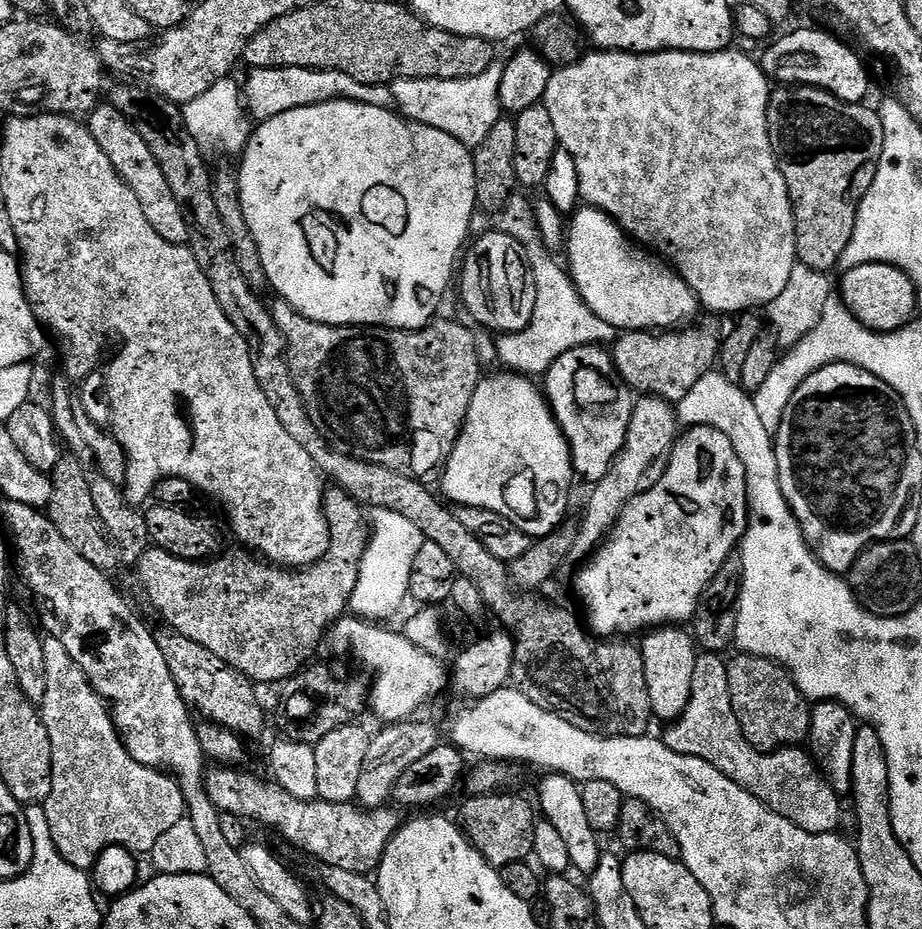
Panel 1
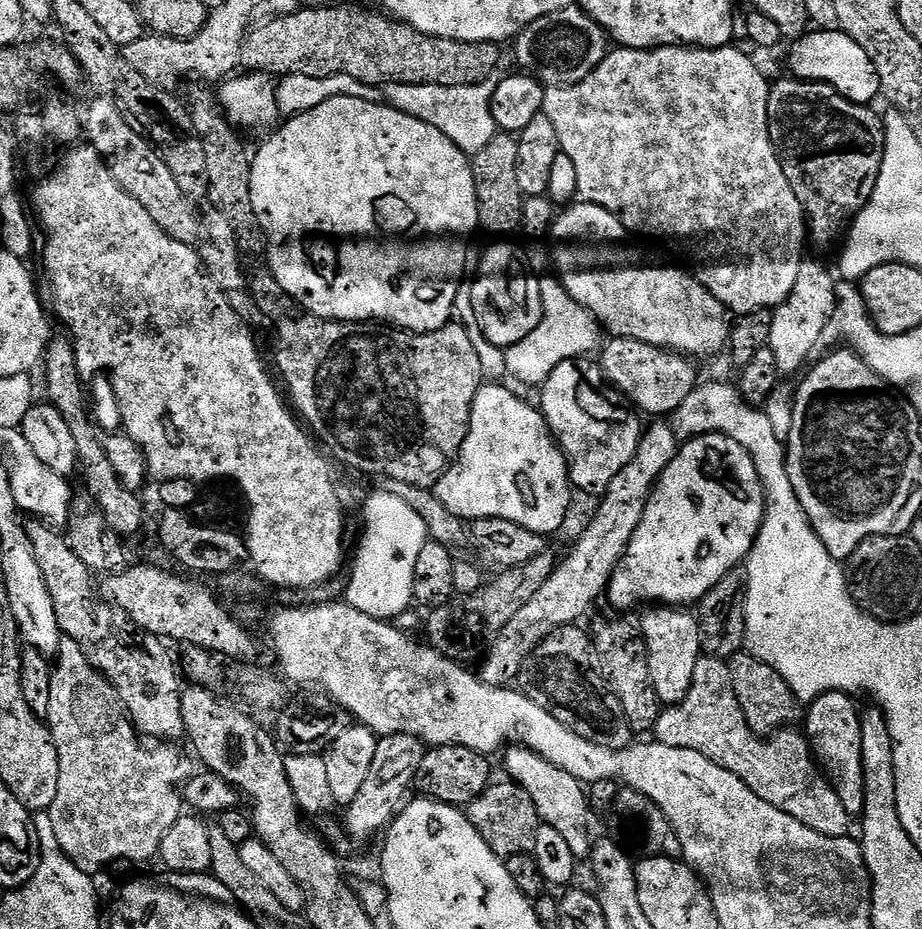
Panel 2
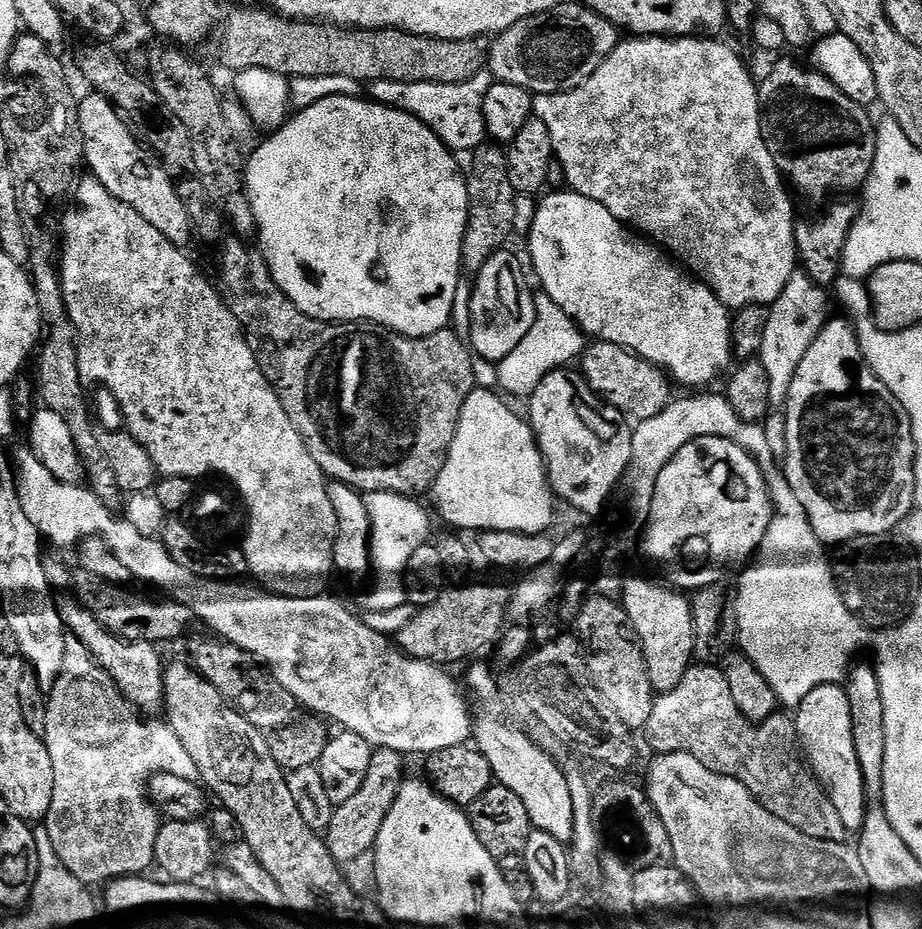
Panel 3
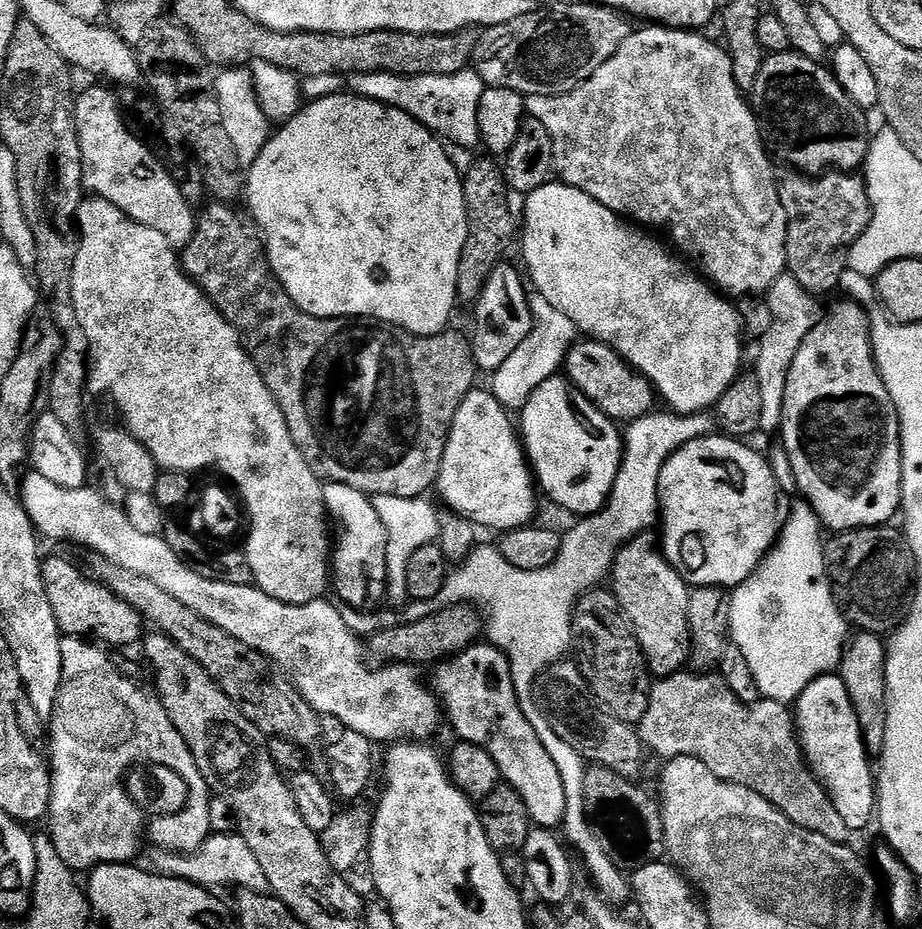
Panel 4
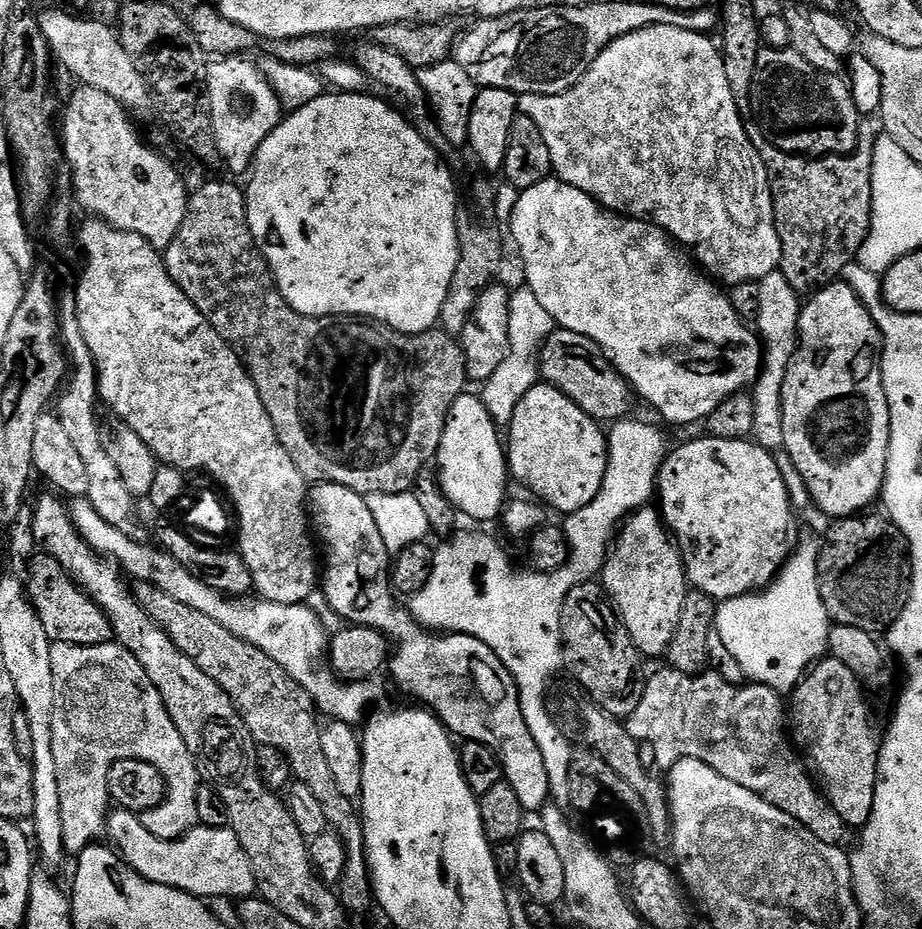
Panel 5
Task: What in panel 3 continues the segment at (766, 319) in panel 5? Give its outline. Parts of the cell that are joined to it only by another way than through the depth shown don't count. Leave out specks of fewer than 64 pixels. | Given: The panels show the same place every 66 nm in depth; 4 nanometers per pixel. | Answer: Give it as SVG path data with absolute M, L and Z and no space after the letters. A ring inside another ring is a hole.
M797 270L795 274L790 278L790 282L786 282L786 290L782 290L782 294L778 299L775 300L774 303L770 306L770 311L768 312L768 321L766 322L766 330L762 334L762 346L760 347L760 354L758 359L760 360L762 366L765 367L766 374L769 375L769 402L772 406L787 405L788 395L790 394L790 382L794 382L794 374L798 370L798 362L802 362L802 358L806 354L806 350L810 350L810 346L815 342L816 336L819 332L824 331L824 325L826 321L829 319L830 313L828 313L828 298L830 302L830 296L828 296L823 287L821 285L815 284L811 278L808 277L805 272L802 270Z

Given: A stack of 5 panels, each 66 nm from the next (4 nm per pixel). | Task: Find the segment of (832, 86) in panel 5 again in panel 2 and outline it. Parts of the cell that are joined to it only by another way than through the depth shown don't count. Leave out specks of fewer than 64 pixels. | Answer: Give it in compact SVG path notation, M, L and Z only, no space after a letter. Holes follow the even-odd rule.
M787 79L778 81L766 92L766 135L774 149L783 183L787 191L788 188L792 191L793 198L804 211L804 220L808 223L808 232L812 235L813 242L824 248L836 239L841 239L846 225L865 203L866 190L876 183L876 175L880 172L882 140L878 135L877 125L875 128L868 121L867 107L852 104L843 96L833 94L832 87L828 84Z

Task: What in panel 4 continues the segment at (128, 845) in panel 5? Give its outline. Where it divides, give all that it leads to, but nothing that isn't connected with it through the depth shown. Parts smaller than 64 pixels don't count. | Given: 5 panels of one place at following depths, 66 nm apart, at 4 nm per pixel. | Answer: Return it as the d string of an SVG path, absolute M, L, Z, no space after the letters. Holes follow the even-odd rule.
M238 832L212 833L198 850L190 853L160 849L155 849L153 853L152 866L159 875L178 877L209 890L216 889L216 886L234 886L233 888L246 888L261 894L268 892L268 883L262 866Z

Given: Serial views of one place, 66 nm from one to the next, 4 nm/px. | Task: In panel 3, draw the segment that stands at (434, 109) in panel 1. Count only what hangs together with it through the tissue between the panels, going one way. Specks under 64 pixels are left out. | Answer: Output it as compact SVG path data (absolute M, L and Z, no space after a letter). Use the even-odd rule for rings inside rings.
M487 70L479 72L473 80L461 84L407 84L377 80L371 85L370 96L375 103L386 104L389 108L397 108L399 112L418 118L442 143L457 153L468 154L485 143L484 99L493 83L492 74Z

